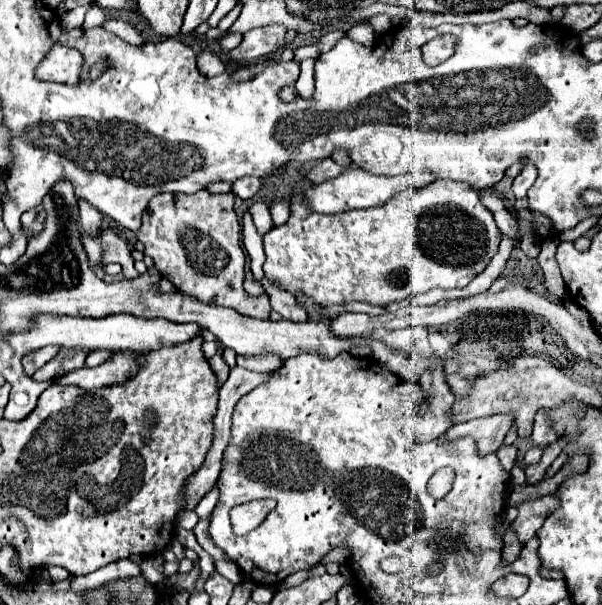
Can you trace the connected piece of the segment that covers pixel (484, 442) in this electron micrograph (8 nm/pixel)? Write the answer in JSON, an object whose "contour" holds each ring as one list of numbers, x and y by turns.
{"contour":[[494,414,490,418,478,418,464,424,456,424,442,436,452,438,452,440,460,436,472,436,478,440,476,444,478,444,480,454,488,454,488,452,496,452,502,446,504,436,510,430,510,426,512,426,510,414,498,414,498,416]]}

